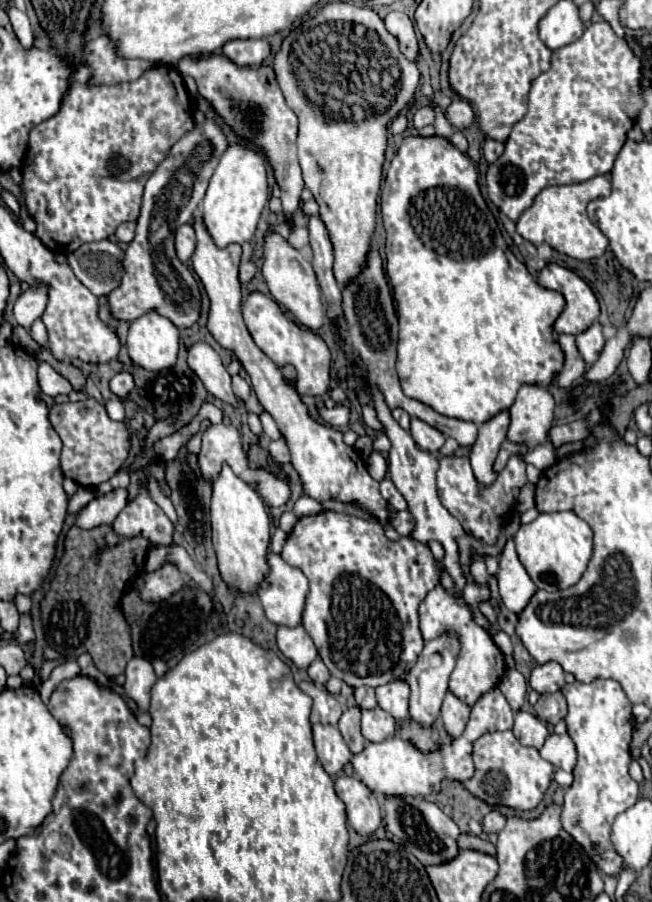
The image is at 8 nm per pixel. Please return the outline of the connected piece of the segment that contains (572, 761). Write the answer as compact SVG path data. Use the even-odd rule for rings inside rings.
M550 735L544 741L544 747L540 749L540 755L550 761L554 767L560 767L564 771L572 771L576 765L576 749L574 741L568 735Z

